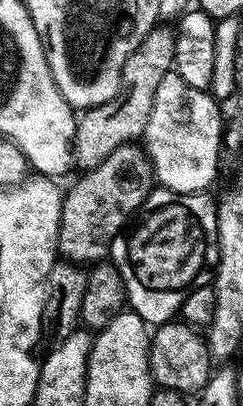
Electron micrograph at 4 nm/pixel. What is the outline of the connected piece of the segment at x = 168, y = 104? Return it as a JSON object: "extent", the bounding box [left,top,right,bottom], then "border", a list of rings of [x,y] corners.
{"extent":[142,71,223,193],"border":[[[172,71],[161,78],[157,95],[153,95],[153,111],[149,111],[149,123],[142,140],[147,156],[151,158],[151,170],[155,172],[156,182],[162,188],[175,193],[202,193],[212,188],[210,185],[219,173],[219,152],[223,149],[223,117],[219,109],[220,102],[208,90],[189,87],[189,83],[185,83],[179,73]]]}

